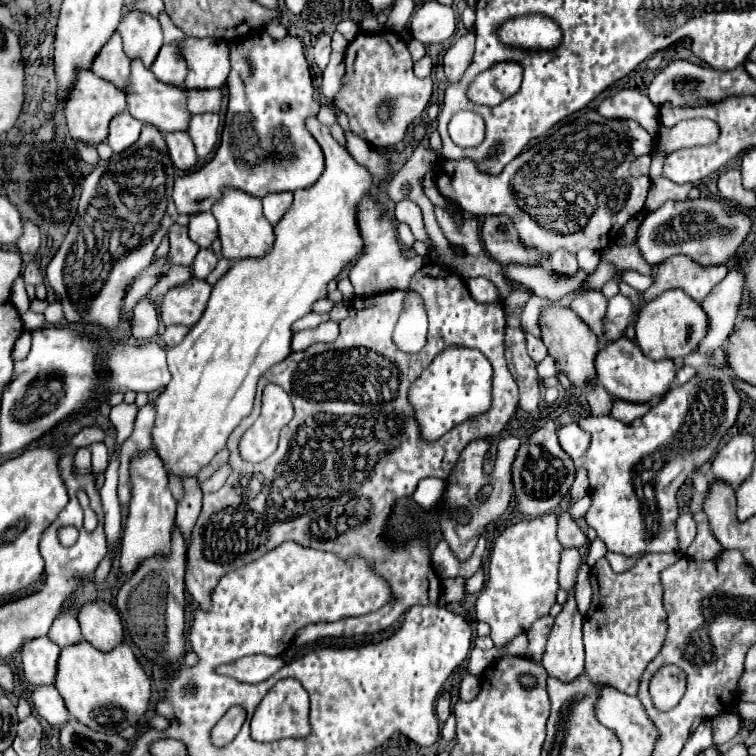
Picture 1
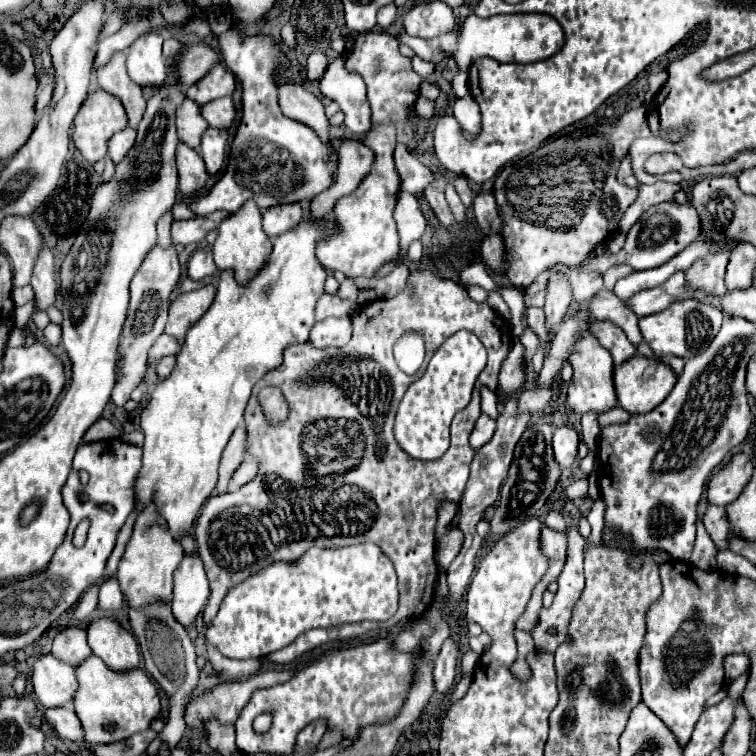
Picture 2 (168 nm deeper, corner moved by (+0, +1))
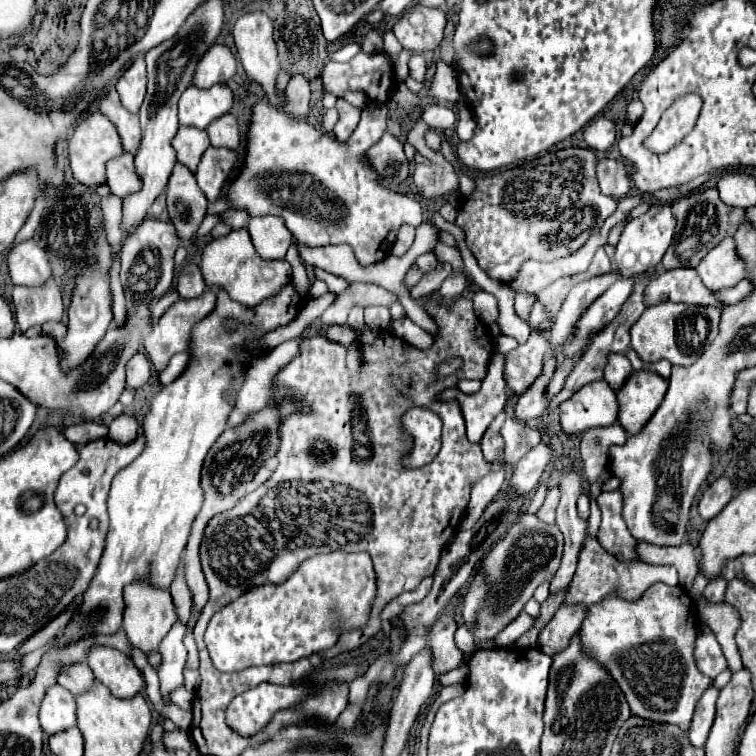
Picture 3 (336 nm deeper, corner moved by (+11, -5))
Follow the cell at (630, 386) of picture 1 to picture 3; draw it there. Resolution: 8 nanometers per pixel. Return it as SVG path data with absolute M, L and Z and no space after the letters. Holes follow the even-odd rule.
M643 368L631 372L631 376L617 390L619 418L617 422L627 434L637 434L647 418L657 410L667 392L667 380L659 374Z

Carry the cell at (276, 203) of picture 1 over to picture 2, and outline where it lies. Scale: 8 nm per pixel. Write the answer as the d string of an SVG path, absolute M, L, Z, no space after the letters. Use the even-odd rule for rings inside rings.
M280 204L262 212L264 232L270 238L276 238L284 232L294 230L304 220L304 210L300 204Z

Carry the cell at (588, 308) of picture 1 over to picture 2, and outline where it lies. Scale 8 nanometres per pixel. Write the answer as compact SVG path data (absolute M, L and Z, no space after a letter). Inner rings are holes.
M594 320L590 332L598 338L600 346L604 346L612 354L614 364L622 364L624 360L636 356L636 346L632 346L628 342L626 334L618 326L614 326L610 322L598 322L598 320Z

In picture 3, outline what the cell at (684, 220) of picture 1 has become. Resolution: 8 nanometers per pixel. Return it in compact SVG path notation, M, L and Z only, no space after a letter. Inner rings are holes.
M655 204L649 212L645 212L639 218L633 218L625 224L625 230L621 232L621 238L615 246L615 266L619 268L619 274L623 278L631 278L637 274L647 272L649 268L655 268L661 258L665 256L665 250L669 248L669 242L675 234L675 218L669 204Z

